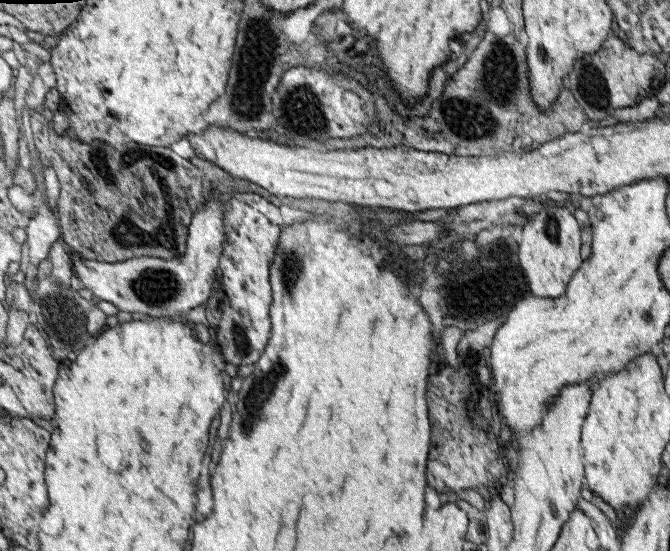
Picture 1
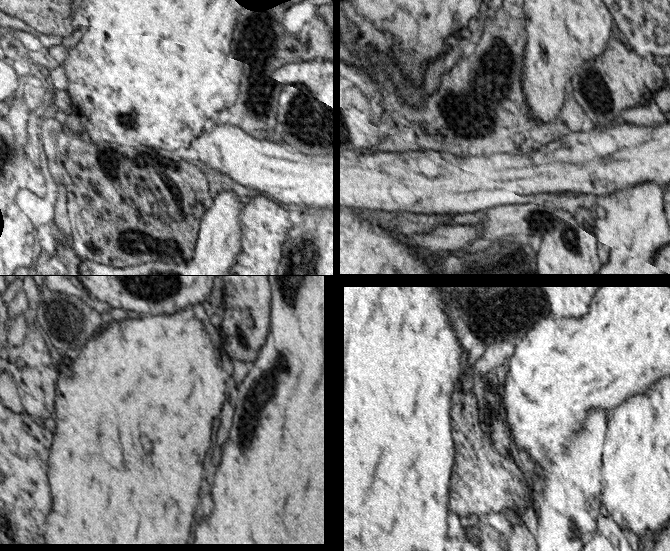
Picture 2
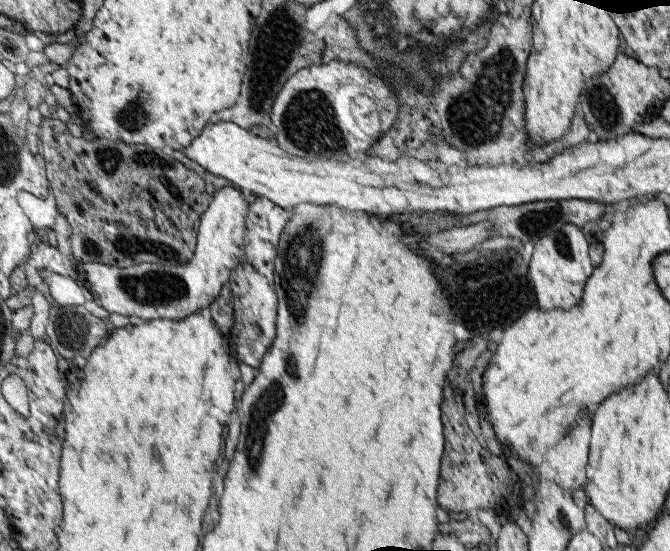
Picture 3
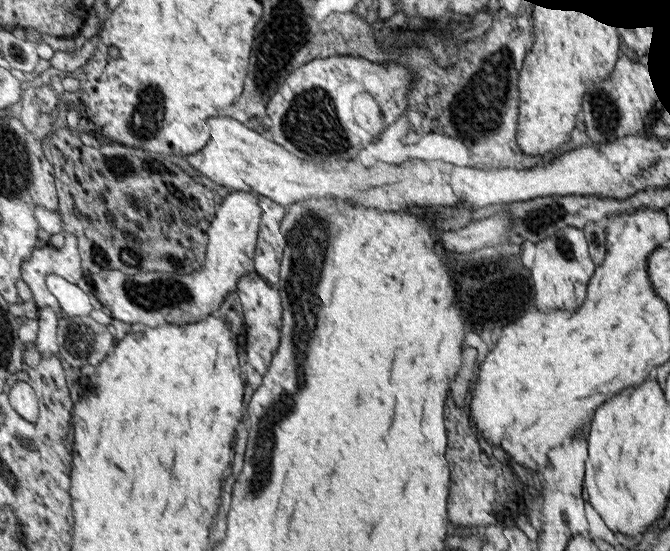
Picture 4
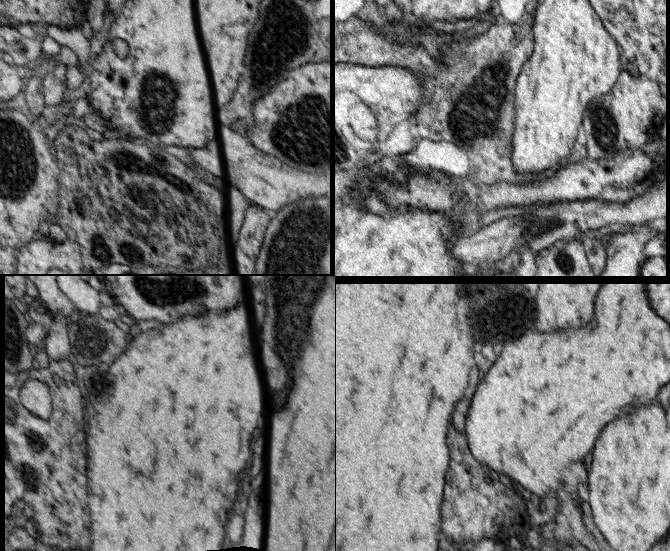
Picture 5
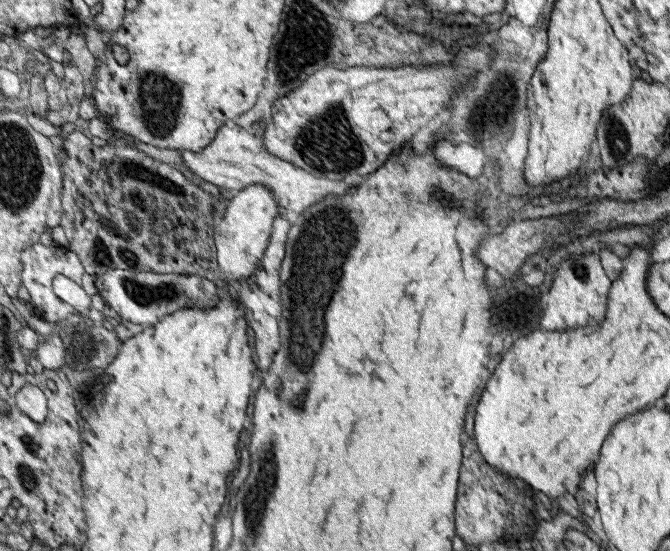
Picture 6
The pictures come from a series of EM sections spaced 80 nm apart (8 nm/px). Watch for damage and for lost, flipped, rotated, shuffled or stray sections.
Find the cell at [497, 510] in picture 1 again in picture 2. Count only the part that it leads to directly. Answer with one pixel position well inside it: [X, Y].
[522, 550]

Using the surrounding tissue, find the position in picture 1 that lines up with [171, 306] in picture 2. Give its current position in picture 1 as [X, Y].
[175, 310]

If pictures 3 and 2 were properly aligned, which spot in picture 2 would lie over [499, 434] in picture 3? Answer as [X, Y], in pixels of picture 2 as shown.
[516, 448]

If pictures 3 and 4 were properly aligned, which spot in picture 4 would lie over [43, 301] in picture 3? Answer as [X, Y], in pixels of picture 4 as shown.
[47, 306]

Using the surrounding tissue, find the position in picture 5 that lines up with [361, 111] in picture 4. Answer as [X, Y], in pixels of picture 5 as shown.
[352, 116]

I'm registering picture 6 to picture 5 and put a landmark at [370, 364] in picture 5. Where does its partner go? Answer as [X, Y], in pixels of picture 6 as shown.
[379, 356]

